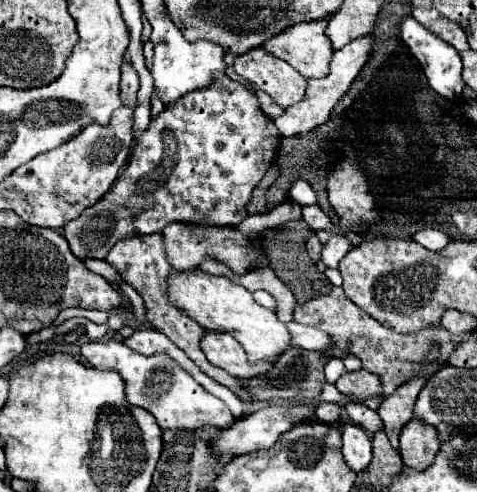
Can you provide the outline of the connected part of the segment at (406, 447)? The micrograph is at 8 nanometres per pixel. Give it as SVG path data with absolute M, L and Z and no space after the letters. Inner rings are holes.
M411 418L403 426L399 442L403 462L415 470L427 468L441 444L437 430L433 430L433 426L425 426L425 422L419 422L417 418Z

